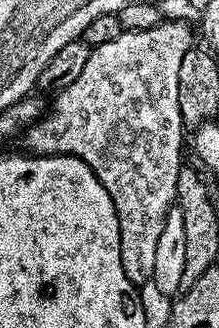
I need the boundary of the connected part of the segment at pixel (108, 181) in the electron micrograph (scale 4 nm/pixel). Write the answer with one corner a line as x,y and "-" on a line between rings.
161,20
154,28
146,28
146,32
126,30
110,40
110,44
95,47
78,80
59,91
44,117
22,135
31,153
73,154
98,176
118,212
122,272
137,288
152,281
162,224
176,200
178,172
182,169
180,149
186,146
186,127
178,108
178,68
182,68
182,60
194,46
191,28
184,20

